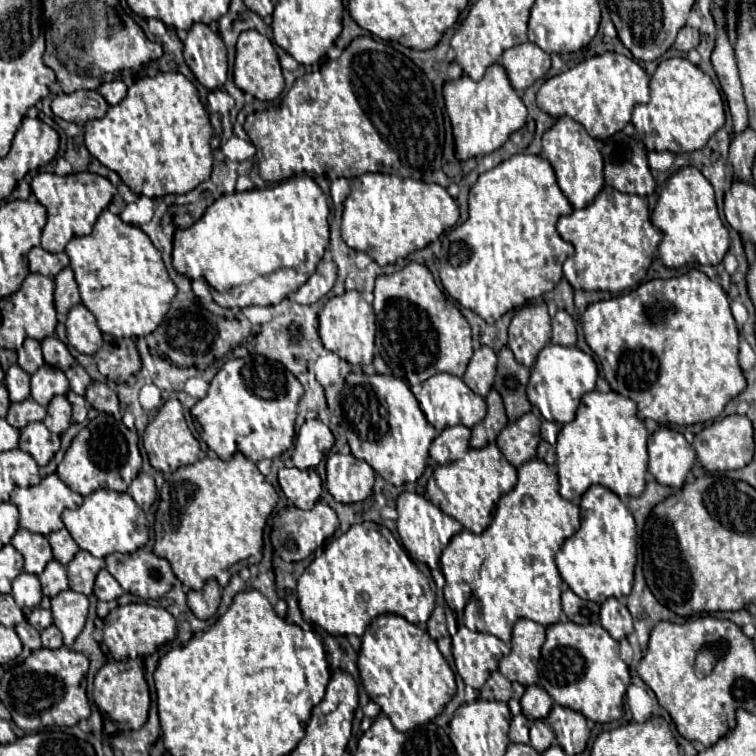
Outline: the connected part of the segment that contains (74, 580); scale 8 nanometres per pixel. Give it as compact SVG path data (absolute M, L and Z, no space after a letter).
M79 550L75 558L67 564L67 574L69 574L69 588L75 592L81 592L89 596L93 592L95 576L97 572L105 568L103 558L95 558L85 550Z

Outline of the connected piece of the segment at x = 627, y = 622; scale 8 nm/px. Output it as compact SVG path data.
M607 598L601 604L599 622L601 622L601 626L605 626L605 630L609 630L609 634L615 640L621 640L633 632L633 618L631 618L627 606L617 598Z

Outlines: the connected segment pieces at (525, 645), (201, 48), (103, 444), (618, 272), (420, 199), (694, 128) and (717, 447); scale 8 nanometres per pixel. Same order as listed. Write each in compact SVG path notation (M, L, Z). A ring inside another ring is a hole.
M521 618L513 626L511 652L509 656L499 660L499 672L511 680L521 682L523 686L531 686L539 682L537 674L537 658L541 646L545 642L545 626Z
M193 24L183 40L183 56L195 78L209 90L223 88L227 80L227 48L207 24Z
M99 414L73 438L63 462L57 466L59 478L81 496L87 496L97 488L125 492L139 472L141 454L137 432L129 430L123 422L113 420L109 414Z
M605 186L589 206L561 216L557 232L575 248L573 256L569 256L563 264L569 284L573 288L605 292L625 292L639 286L663 238L663 234L649 220L645 198L613 190L611 186Z
M375 172L375 174L363 174L353 178L351 192L345 200L345 210L342 214L341 237L347 246L369 254L379 266L387 266L387 264L393 264L397 258L405 258L407 254L429 246L447 228L455 226L457 220L459 220L459 208L443 186Z
M669 58L663 60L655 74L651 76L651 100L647 104L639 104L633 110L633 124L639 132L643 144L647 150L669 150L675 154L685 154L699 150L707 144L707 140L725 124L725 112L723 112L723 100L713 80L695 64L691 64L687 58Z
M739 414L725 416L721 420L705 426L699 434L695 434L693 448L697 452L697 460L709 472L745 468L753 458L753 426L751 426L751 420L747 416L739 416Z

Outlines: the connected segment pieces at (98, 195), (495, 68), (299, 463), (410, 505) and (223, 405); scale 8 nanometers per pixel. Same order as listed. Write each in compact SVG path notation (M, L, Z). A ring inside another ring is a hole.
M39 172L31 182L31 190L35 198L47 208L47 224L41 234L41 246L47 252L63 252L73 236L89 234L97 216L109 206L113 194L117 192L117 188L107 178L93 172L77 172L69 176Z
M501 64L489 66L483 80L475 82L469 76L461 76L459 80L449 80L443 86L445 96L445 108L453 126L453 138L455 138L455 152L459 160L485 156L497 148L501 148L507 138L525 126L527 120L527 108L513 90L505 68Z
M307 420L295 438L295 450L293 450L293 464L301 470L315 468L331 450L333 446L333 434L321 420Z
M403 492L397 498L397 532L401 536L401 542L405 546L405 550L409 552L409 556L417 562L427 564L429 568L437 568L439 566L439 556L443 552L443 548L449 544L449 540L459 534L463 530L461 522L457 522L455 518L451 518L449 514L445 514L439 506L435 506L433 502L429 502L425 496L417 494L417 492Z
M247 356L223 364L211 380L205 398L191 408L191 414L201 426L201 440L221 460L241 452L249 460L259 462L261 458L277 458L293 446L297 404L303 392L301 382L281 362L265 356Z

